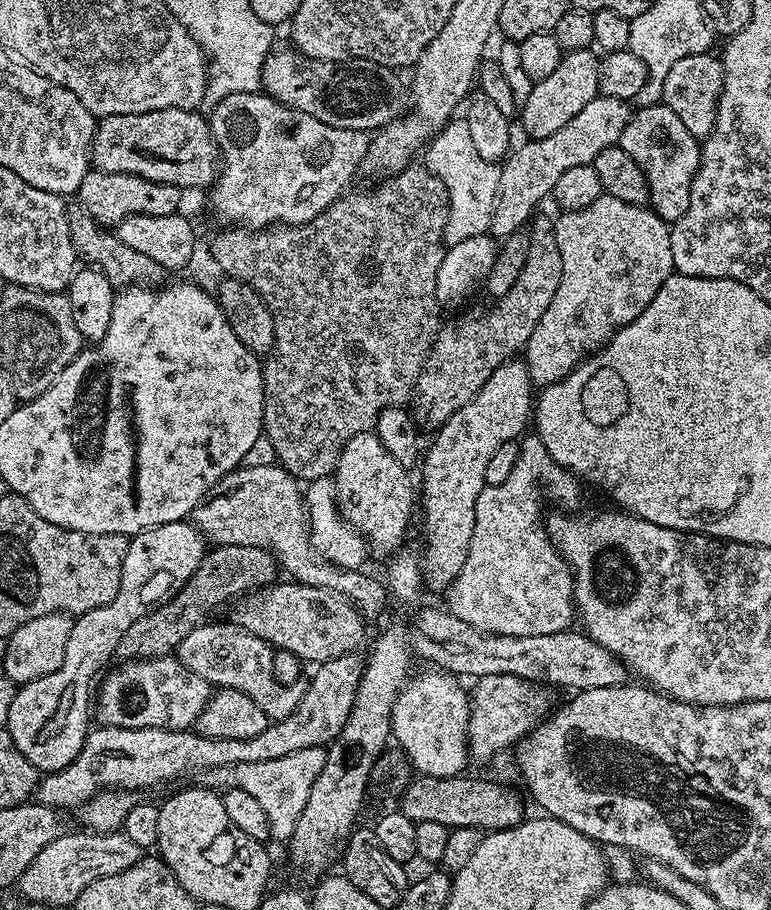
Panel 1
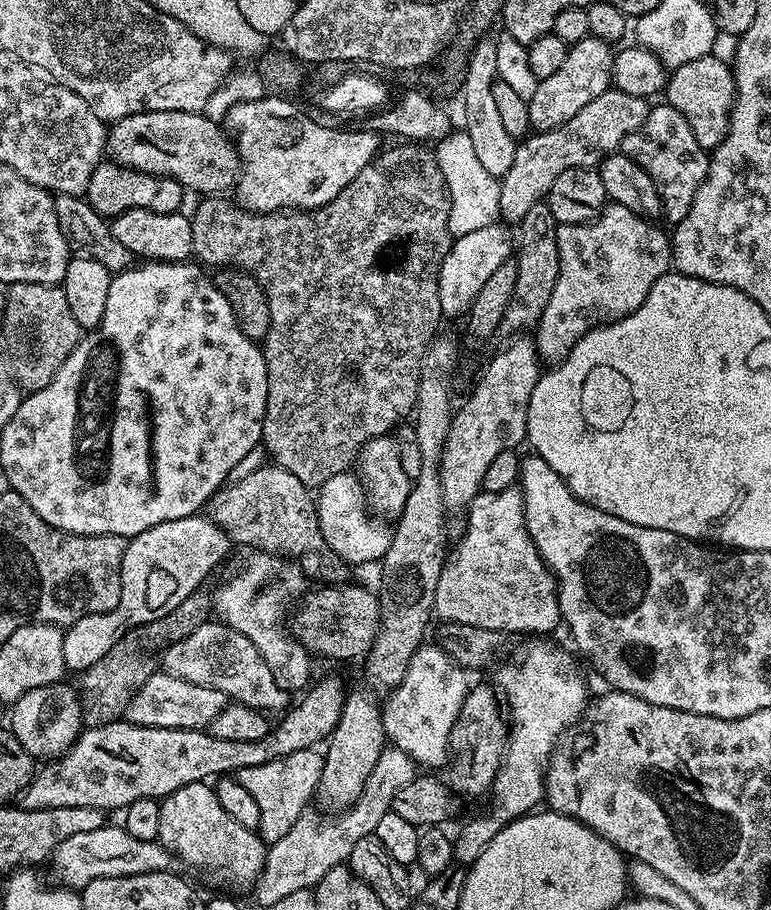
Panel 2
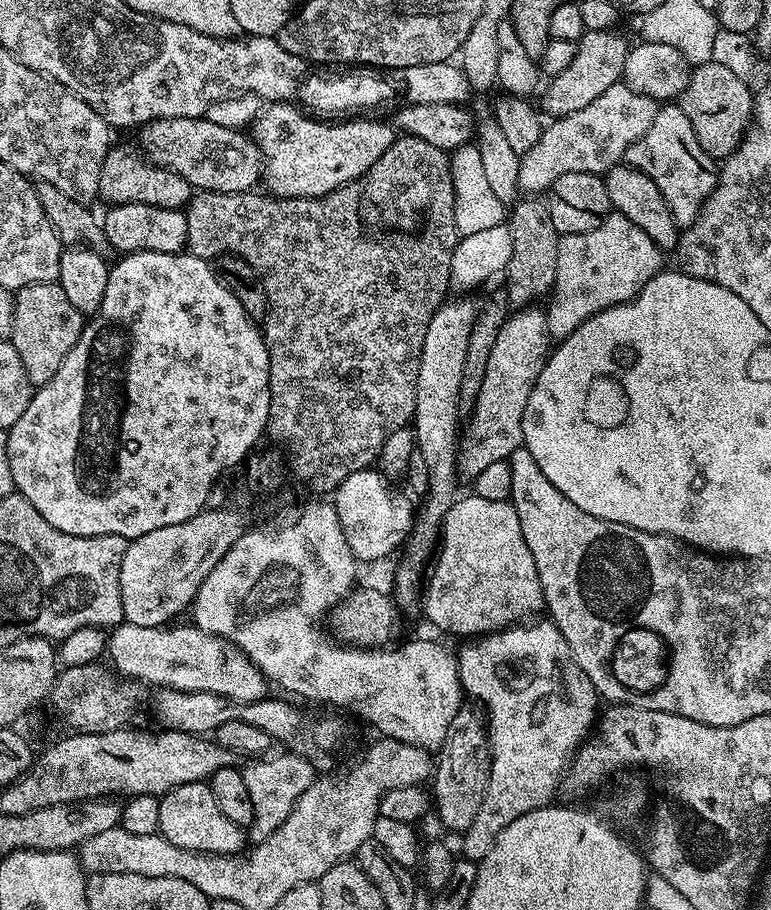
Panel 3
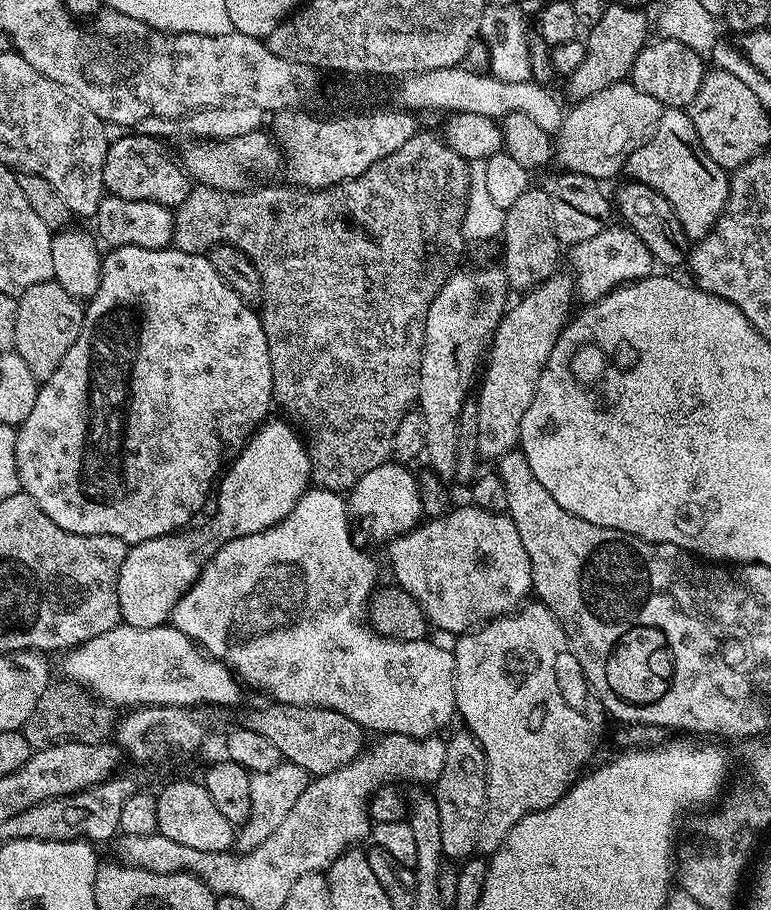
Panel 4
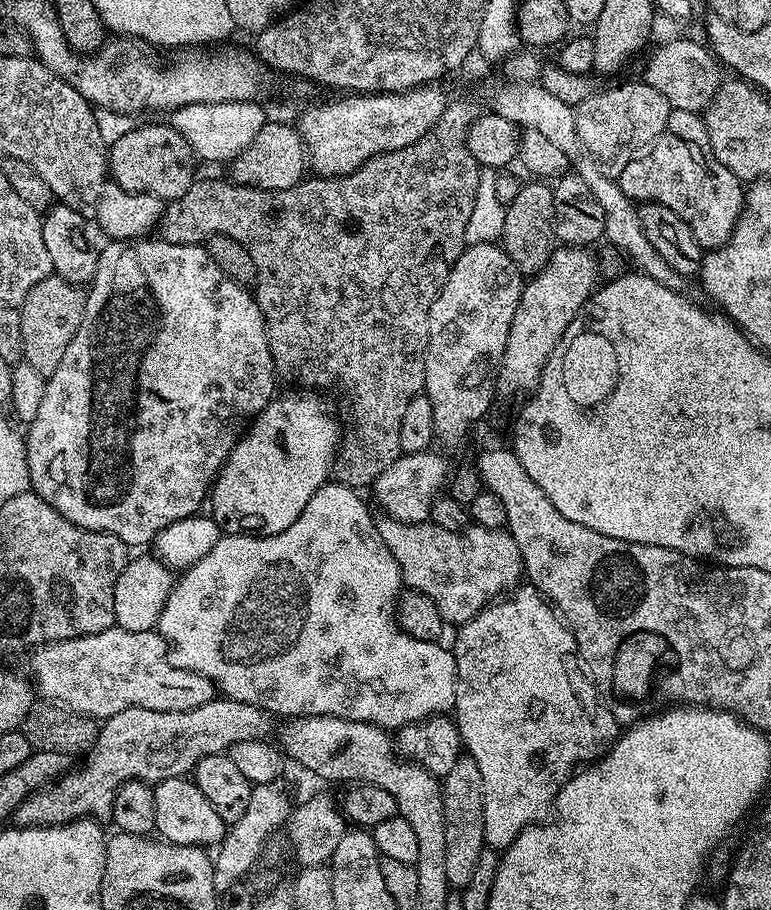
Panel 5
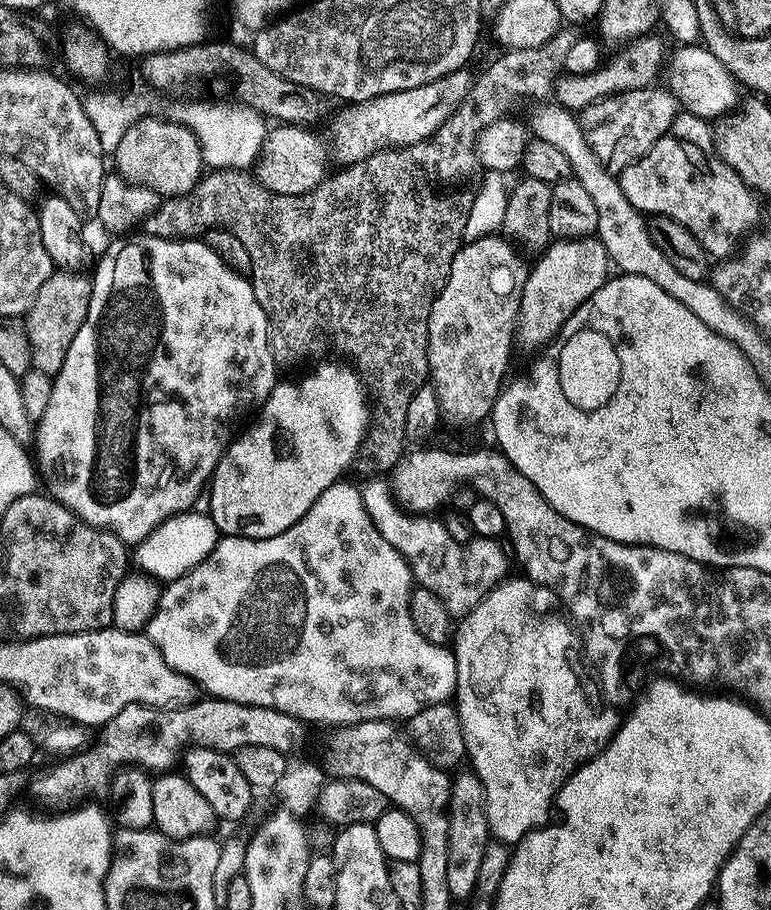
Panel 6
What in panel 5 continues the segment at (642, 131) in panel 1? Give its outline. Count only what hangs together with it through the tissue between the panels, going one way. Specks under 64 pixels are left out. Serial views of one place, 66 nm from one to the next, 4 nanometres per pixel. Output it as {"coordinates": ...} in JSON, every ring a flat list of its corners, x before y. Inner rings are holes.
{"coordinates":[[674,108,662,134,647,152,628,163,618,183,634,202,661,204,678,214,705,250,724,247,744,212,745,185,714,158,706,126,695,112]]}

